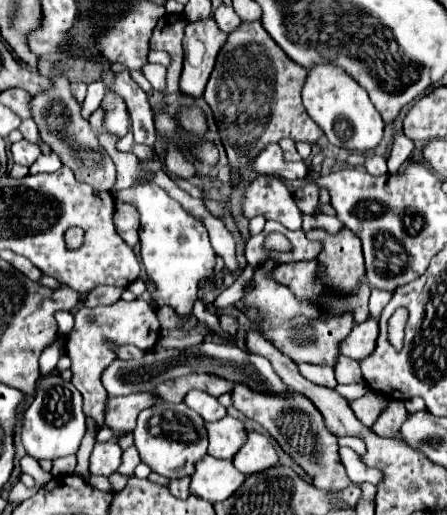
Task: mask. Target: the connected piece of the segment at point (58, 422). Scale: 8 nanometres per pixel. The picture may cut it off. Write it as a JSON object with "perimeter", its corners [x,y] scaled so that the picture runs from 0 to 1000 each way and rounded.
{"perimeter":[[[128,664],[110,672],[92,687],[92,738],[83,750],[83,769],[74,784],[60,792],[56,812],[51,812],[51,835],[47,835],[47,854],[60,874],[83,893],[123,893],[136,885],[172,882],[181,850],[190,843],[190,804],[186,804],[186,773],[181,761],[136,730],[119,730],[114,718],[128,711],[132,699],[132,680]]]}

